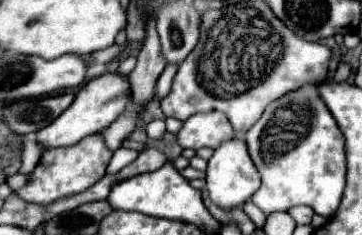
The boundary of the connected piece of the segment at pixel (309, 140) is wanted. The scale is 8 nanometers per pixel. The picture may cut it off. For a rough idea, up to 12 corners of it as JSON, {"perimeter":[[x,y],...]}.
{"perimeter":[[318,86],[246,132],[264,214],[338,210],[346,148]]}

